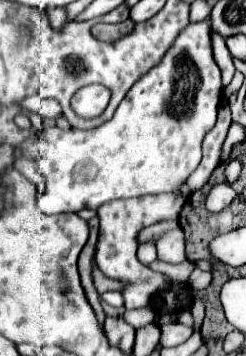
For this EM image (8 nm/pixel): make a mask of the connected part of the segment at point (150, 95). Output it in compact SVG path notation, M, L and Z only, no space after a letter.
M204 19L200 23L190 23L180 35L178 39L172 43L172 47L168 49L168 53L162 57L162 61L152 67L146 75L140 77L140 81L136 81L132 85L132 89L126 93L126 97L122 99L122 103L118 105L114 117L106 123L102 123L96 129L74 129L70 127L68 131L60 129L60 127L46 127L44 131L36 131L32 133L20 147L24 153L28 153L30 157L36 159L40 173L46 179L46 193L40 197L40 207L44 213L54 215L54 213L68 213L68 211L82 211L82 209L98 209L100 205L104 205L106 201L114 201L114 199L130 199L130 197L144 197L144 195L158 195L158 193L174 193L174 195L182 195L182 185L186 183L186 179L190 177L190 173L198 167L202 151L202 139L208 133L208 129L212 129L212 125L216 123L216 111L220 105L220 95L222 95L222 81L220 81L220 69L214 63L212 57L212 45L210 45L210 21Z

